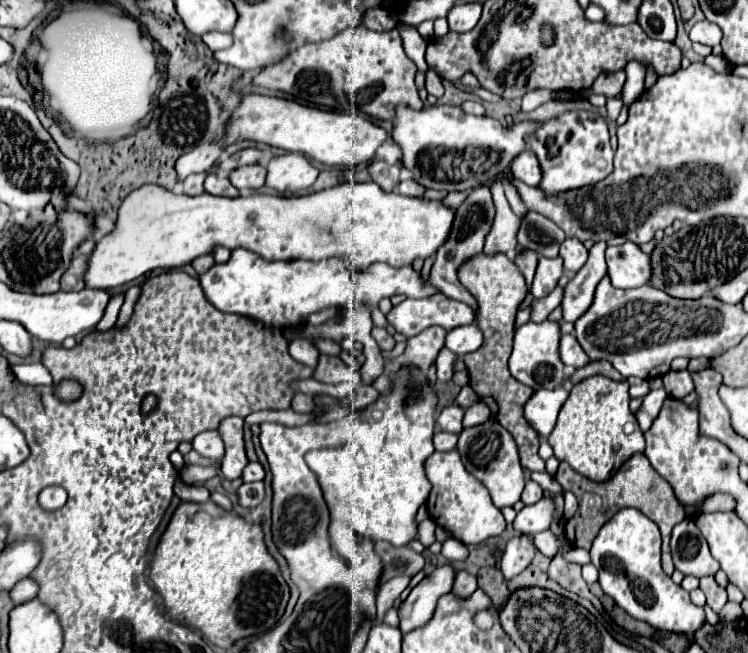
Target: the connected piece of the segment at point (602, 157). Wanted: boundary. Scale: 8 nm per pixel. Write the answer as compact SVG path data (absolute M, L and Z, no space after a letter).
M566 111L560 117L546 119L536 129L534 135L524 137L526 147L538 157L542 179L538 189L546 197L554 197L554 193L564 193L570 189L580 189L586 185L594 185L606 179L614 167L612 157L614 151L610 147L608 123L598 111Z

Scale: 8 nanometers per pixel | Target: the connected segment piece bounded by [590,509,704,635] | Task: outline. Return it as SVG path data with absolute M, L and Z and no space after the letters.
M620 509L610 521L606 521L590 547L590 561L598 569L602 591L630 617L646 621L660 631L690 635L704 625L704 609L696 607L690 601L688 591L662 571L660 531L644 513L636 509Z

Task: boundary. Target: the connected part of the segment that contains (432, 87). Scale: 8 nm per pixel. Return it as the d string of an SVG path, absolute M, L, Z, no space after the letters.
M432 69L426 71L426 91L428 91L430 95L434 95L436 99L442 97L442 93L444 93L444 89L442 89L442 81L440 81L440 77L438 77Z

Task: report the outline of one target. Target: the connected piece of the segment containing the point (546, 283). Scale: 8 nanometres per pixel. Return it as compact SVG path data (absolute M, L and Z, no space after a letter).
M538 257L538 267L536 267L536 275L534 275L534 283L532 283L532 295L536 299L548 295L558 279L562 277L562 257Z

